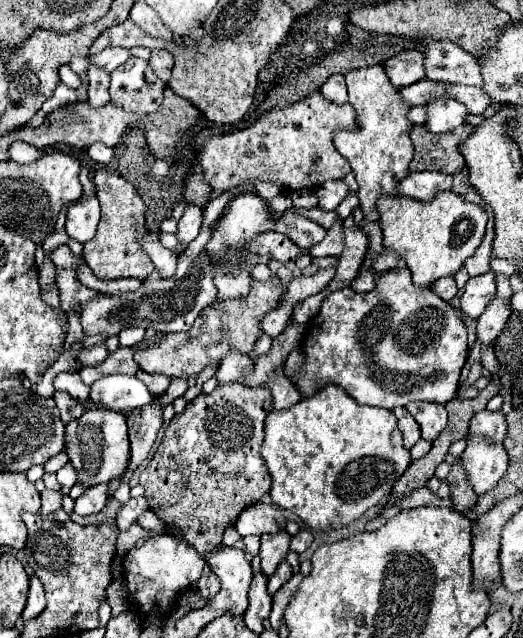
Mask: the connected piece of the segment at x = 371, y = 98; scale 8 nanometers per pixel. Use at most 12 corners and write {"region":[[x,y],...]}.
{"region":[[380,64],[348,72],[354,130],[332,134],[364,220],[397,194],[414,146]]}

